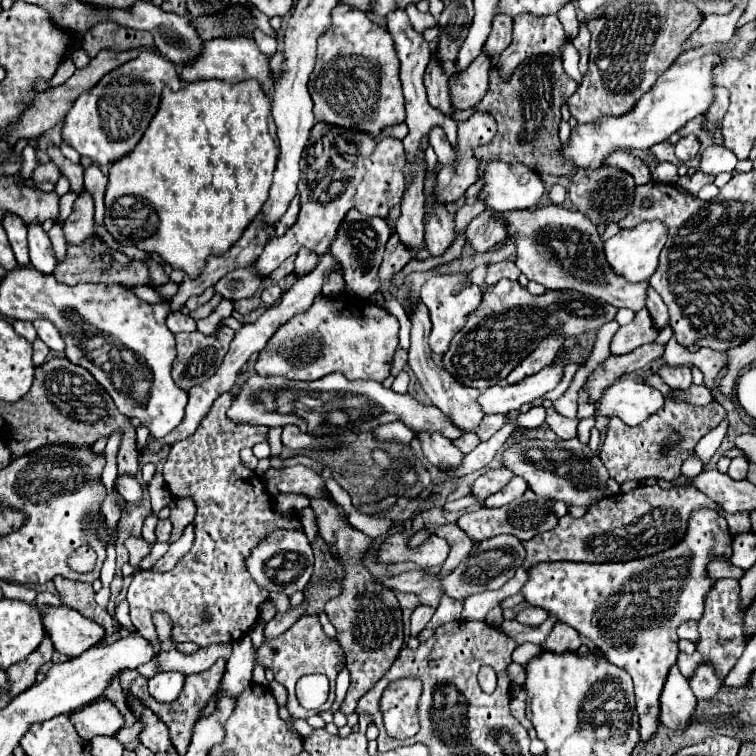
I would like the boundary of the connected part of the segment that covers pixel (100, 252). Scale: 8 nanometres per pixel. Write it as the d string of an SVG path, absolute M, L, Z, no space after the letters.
M97 235L87 237L81 245L67 245L67 257L55 269L55 279L65 285L77 283L107 283L107 269L113 267L113 257Z

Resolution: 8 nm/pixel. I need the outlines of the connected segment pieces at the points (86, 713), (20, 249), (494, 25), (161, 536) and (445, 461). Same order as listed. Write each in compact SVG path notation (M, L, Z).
M99 699L95 705L87 705L83 711L69 715L69 719L85 741L93 739L95 735L115 737L125 727L123 715L107 699Z
M7 217L3 221L3 227L9 235L9 243L13 247L13 253L17 257L19 265L29 265L29 253L27 253L27 227L19 217Z
M495 17L491 21L491 33L483 45L483 53L487 53L487 57L497 59L503 49L507 49L507 45L511 43L511 25L513 19L511 17Z
M169 519L159 521L157 527L155 527L155 535L157 535L157 541L159 543L167 543L169 537L171 537L171 521Z
M425 431L417 433L415 435L419 441L421 441L421 447L423 447L423 453L425 457L439 469L455 469L463 455L461 451L453 445L453 441L449 441L447 437L443 437L441 433L431 433L427 435Z

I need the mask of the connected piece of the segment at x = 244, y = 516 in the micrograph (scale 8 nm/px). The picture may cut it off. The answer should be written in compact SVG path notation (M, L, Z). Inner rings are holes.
M231 393L221 395L213 403L191 437L171 445L163 465L163 477L171 495L193 499L197 515L191 551L183 555L171 571L139 571L127 591L131 621L143 637L155 641L155 649L159 649L159 639L151 621L155 611L171 615L177 643L187 639L199 647L207 647L213 643L233 643L247 635L259 617L259 605L269 599L269 591L253 581L245 567L245 559L267 533L275 529L303 529L299 515L273 509L265 483L239 459L239 451L265 441L269 429L231 425L225 415L227 405L231 405ZM201 613L211 613L215 619L203 621Z

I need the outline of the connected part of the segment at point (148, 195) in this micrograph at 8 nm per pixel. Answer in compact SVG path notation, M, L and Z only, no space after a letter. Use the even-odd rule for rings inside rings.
M203 79L179 91L163 89L163 103L139 145L109 169L105 191L105 227L121 245L157 253L173 269L199 277L209 255L223 255L257 217L269 197L279 155L271 99L257 81L225 83ZM121 197L135 197L141 205L121 205Z

